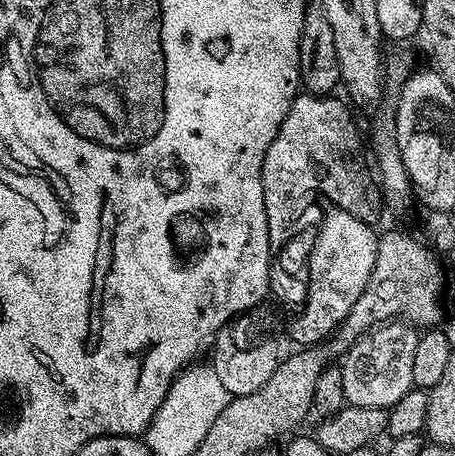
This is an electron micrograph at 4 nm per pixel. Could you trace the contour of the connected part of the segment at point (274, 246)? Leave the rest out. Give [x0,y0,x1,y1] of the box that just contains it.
[261,94,383,253]

